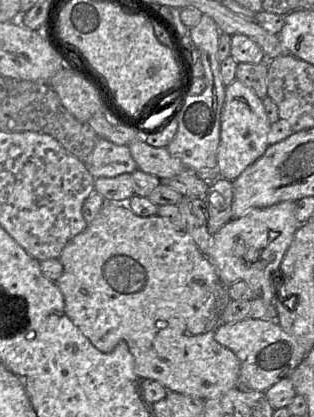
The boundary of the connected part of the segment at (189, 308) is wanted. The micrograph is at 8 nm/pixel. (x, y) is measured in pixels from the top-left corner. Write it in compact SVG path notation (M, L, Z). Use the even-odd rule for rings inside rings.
M105 202L97 216L86 229L73 237L62 250L59 258L63 265L63 273L56 285L60 289L64 301L65 312L79 331L90 343L102 353L110 353L120 341L125 341L134 358L135 373L140 379L158 381L167 391L192 396L202 400L216 398L227 391L239 388L240 362L228 348L216 342L214 335L222 324L224 309L231 301L229 286L219 276L211 260L203 254L192 238L185 232L175 229L170 222L156 215L140 217L127 206L127 203Z

